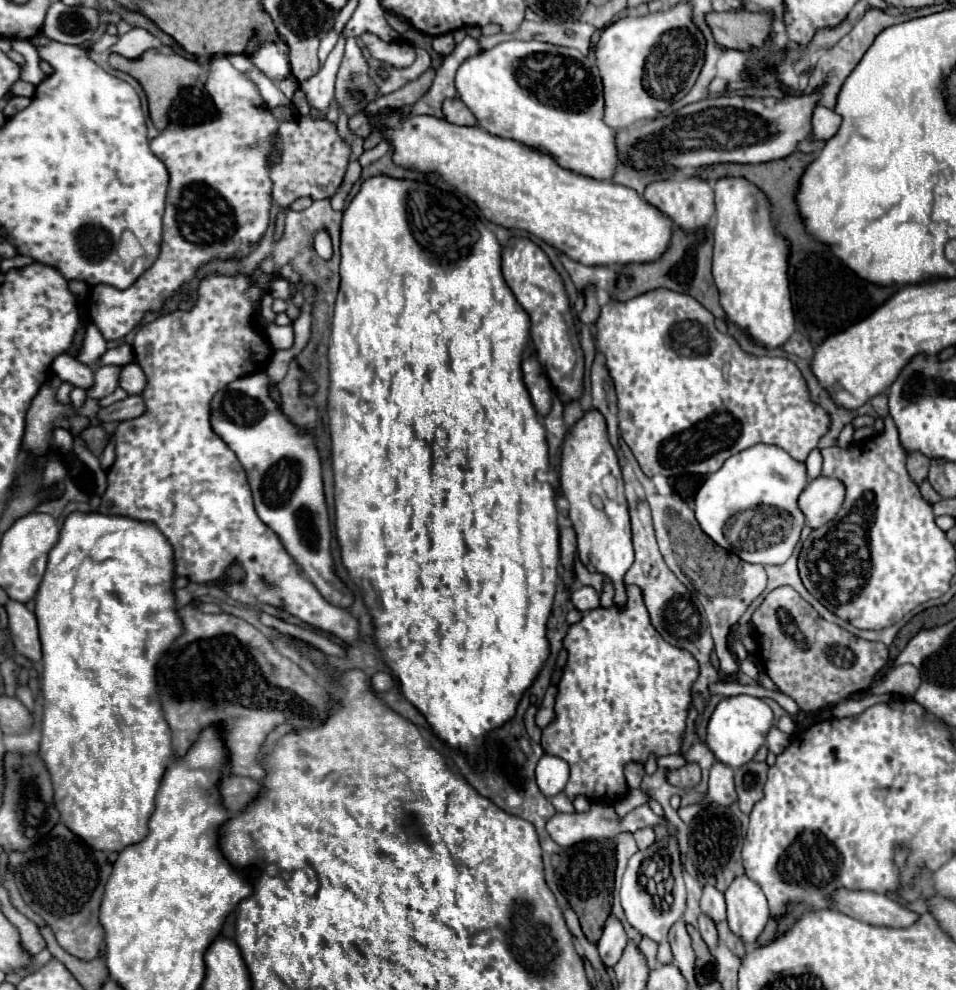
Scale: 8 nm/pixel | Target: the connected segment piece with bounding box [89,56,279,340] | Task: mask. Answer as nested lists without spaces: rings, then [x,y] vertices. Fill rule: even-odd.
[[[225,56],[211,60],[205,88],[219,110],[219,116],[215,120],[187,128],[171,124],[155,140],[151,140],[151,152],[167,166],[171,176],[167,190],[167,208],[163,216],[163,242],[155,264],[145,270],[127,290],[117,290],[107,284],[97,284],[91,290],[89,316],[105,336],[105,340],[119,340],[141,322],[147,310],[159,310],[163,302],[181,288],[183,282],[195,276],[195,270],[201,264],[209,262],[211,258],[245,256],[247,252],[251,252],[269,226],[271,162],[267,158],[267,152],[271,148],[271,136],[277,132],[279,124],[265,108],[257,88],[241,72],[237,72]]]

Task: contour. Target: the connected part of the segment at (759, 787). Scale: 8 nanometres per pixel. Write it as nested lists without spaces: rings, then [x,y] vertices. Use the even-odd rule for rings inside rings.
[[[747,762],[735,770],[735,790],[743,814],[749,814],[751,808],[763,798],[767,770],[769,766],[765,762]]]

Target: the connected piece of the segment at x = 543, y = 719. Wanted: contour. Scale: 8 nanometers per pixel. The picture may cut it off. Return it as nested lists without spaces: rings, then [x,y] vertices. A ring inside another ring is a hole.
[[[541,706],[539,712],[537,712],[537,716],[535,716],[537,726],[539,726],[539,728],[545,728],[545,726],[549,726],[553,720],[555,720],[555,712],[553,712],[553,708],[545,708],[545,706]]]

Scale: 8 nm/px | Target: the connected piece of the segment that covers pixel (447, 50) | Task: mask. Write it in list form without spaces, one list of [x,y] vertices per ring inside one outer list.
[[[441,34],[441,36],[435,36],[433,38],[433,50],[441,56],[441,58],[447,58],[453,50],[455,50],[455,40],[451,34]]]

